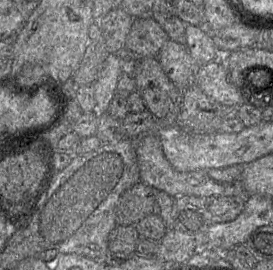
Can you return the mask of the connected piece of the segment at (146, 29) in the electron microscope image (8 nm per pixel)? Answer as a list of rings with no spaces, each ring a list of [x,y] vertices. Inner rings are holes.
[[[151,16],[134,19],[125,47],[138,58],[157,57],[169,36]]]

